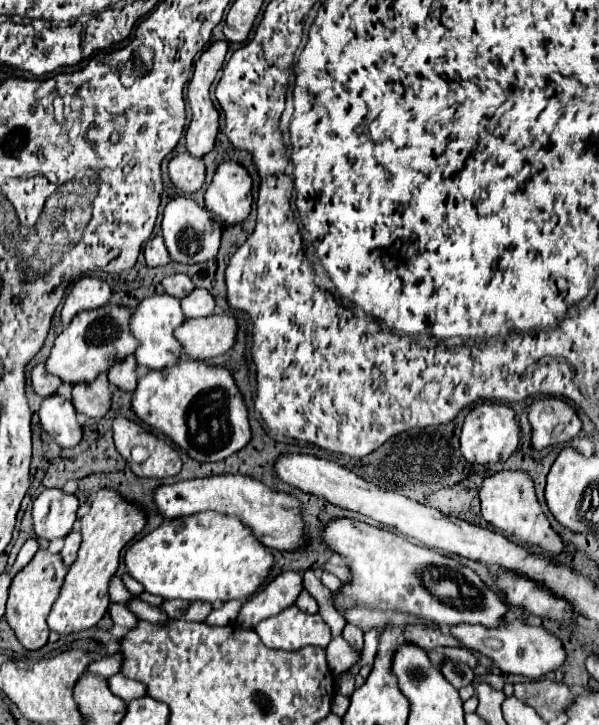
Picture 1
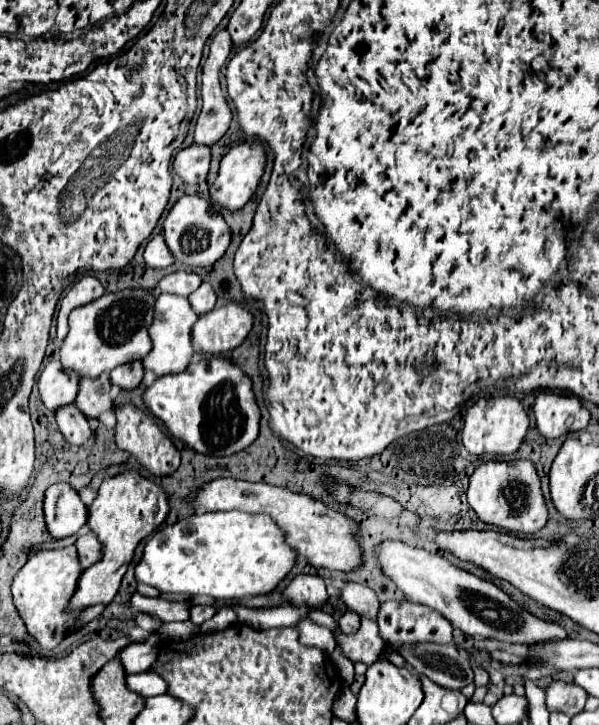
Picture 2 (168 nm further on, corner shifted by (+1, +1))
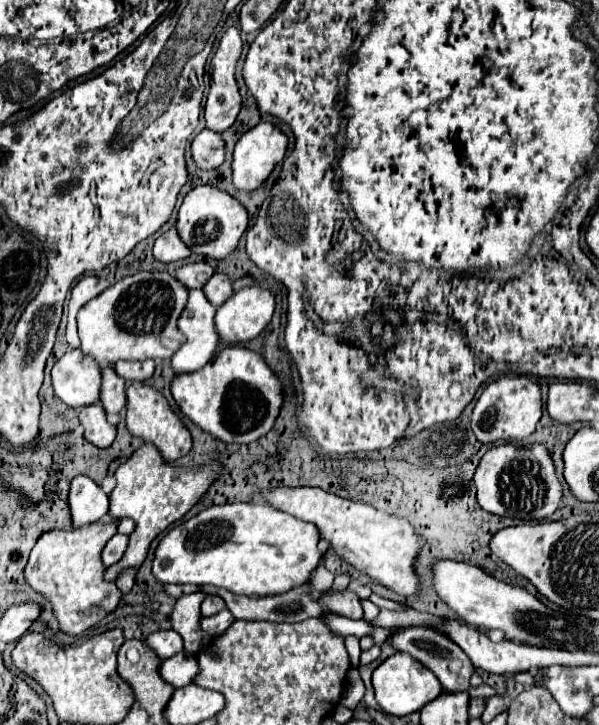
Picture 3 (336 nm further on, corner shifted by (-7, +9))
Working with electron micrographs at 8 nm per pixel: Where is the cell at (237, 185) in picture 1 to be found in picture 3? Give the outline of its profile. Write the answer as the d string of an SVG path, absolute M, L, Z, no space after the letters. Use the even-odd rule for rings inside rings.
M261 121L259 125L255 125L247 133L243 133L241 139L237 141L235 153L233 153L233 185L241 191L257 189L271 175L275 165L285 157L287 145L289 145L287 135L283 131L279 131L273 123L267 123L267 121Z

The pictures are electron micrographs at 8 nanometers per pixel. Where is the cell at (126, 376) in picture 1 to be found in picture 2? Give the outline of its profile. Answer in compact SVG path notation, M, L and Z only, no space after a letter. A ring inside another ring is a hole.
M141 361L125 363L111 371L111 383L119 385L121 389L135 389L141 383L141 379L143 379L143 363Z

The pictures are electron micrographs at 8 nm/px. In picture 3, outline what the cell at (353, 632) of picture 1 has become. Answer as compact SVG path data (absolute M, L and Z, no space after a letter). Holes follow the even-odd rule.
M327 589L321 595L321 601L325 603L327 609L331 609L333 613L339 613L343 617L349 619L363 619L363 607L361 607L361 599L345 589L345 591L335 591L335 589Z

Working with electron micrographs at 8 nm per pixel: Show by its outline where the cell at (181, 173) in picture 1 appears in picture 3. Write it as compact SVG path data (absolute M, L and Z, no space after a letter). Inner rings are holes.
M203 129L191 143L191 153L201 169L217 169L225 161L225 143L219 133Z

